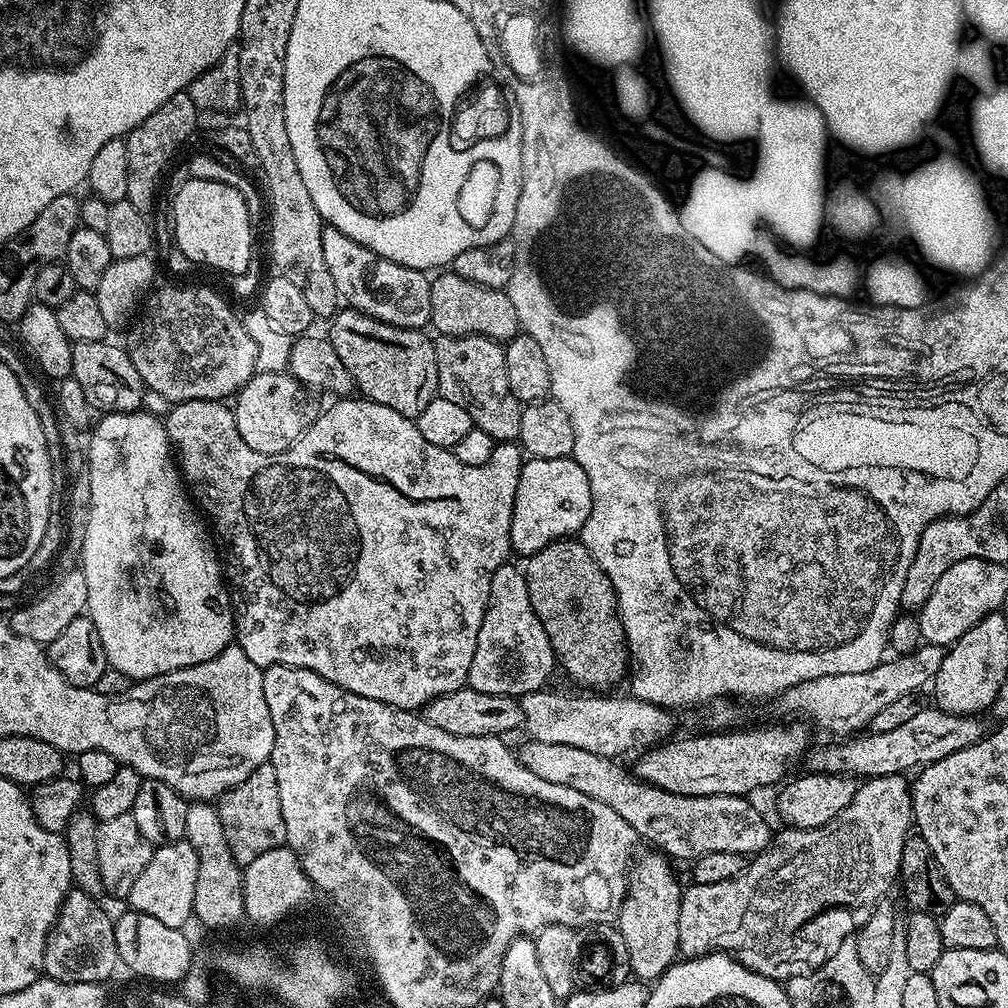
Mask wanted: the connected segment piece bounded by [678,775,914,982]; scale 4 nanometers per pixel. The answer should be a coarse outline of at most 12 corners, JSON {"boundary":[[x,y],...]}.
{"boundary":[[903,775],[689,883],[679,955],[777,982],[825,964],[901,875]]}

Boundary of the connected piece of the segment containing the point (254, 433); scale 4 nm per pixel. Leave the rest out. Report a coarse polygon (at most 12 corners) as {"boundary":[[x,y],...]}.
{"boundary":[[257,371],[234,396],[242,442],[286,451],[318,415],[308,385]]}

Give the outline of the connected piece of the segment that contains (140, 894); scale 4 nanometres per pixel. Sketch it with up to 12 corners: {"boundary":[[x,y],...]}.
{"boundary":[[161,844],[126,897],[131,911],[183,929],[200,858]]}

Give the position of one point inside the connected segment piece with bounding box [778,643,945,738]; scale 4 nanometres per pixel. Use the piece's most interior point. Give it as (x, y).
(844, 703)

